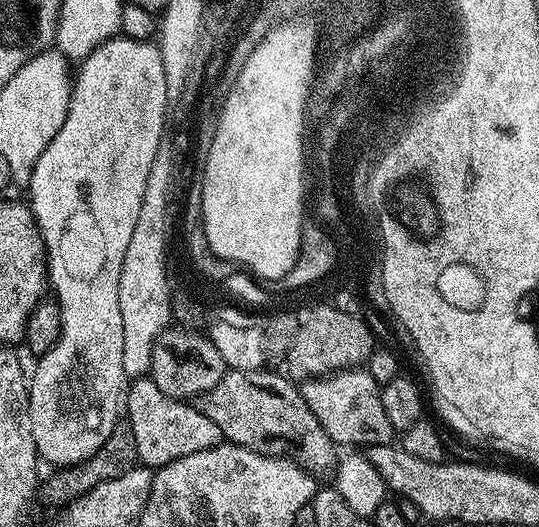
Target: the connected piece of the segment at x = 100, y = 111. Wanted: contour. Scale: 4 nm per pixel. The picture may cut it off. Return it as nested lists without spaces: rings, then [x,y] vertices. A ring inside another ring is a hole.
[[[117,34],[105,44],[99,46],[89,56],[79,61],[72,80],[72,97],[66,114],[66,120],[54,134],[50,146],[42,150],[32,168],[32,177],[26,186],[26,203],[32,210],[32,217],[40,231],[44,243],[44,255],[48,266],[48,283],[51,291],[56,291],[54,303],[60,308],[60,333],[52,348],[39,357],[36,369],[31,369],[28,385],[28,405],[30,406],[30,426],[34,430],[36,455],[41,461],[49,460],[52,466],[80,464],[95,454],[106,442],[118,423],[116,416],[116,399],[121,399],[126,377],[122,370],[122,309],[118,307],[118,282],[122,274],[122,262],[126,258],[126,246],[130,246],[130,237],[134,234],[134,225],[139,222],[138,210],[142,210],[142,194],[146,194],[146,182],[150,178],[150,170],[156,157],[161,155],[160,143],[165,143],[163,128],[166,125],[164,114],[168,110],[170,94],[166,90],[166,74],[162,71],[162,58],[159,47],[147,39],[131,40],[129,36]]]

